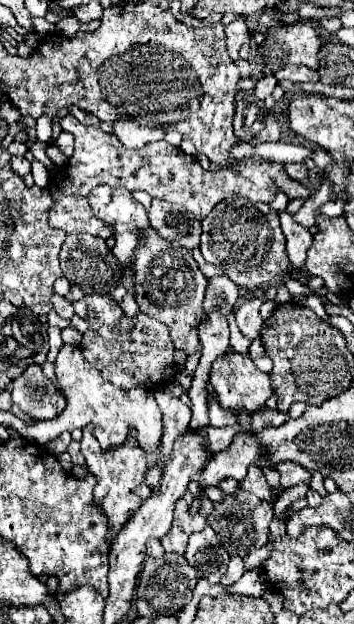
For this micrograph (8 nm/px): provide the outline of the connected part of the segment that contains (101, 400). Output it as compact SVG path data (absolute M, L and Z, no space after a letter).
M62 345L56 357L56 377L62 387L62 393L66 395L68 407L62 415L58 415L58 419L52 421L22 421L18 425L18 433L22 433L26 439L38 445L46 445L64 431L74 431L76 427L84 429L92 425L92 433L100 441L102 451L126 443L130 429L136 429L136 441L146 453L158 451L162 439L162 413L158 409L152 389L134 387L130 389L130 393L116 389L112 383L104 381L102 375L94 367L90 367L90 363L84 361L82 351L74 345Z

